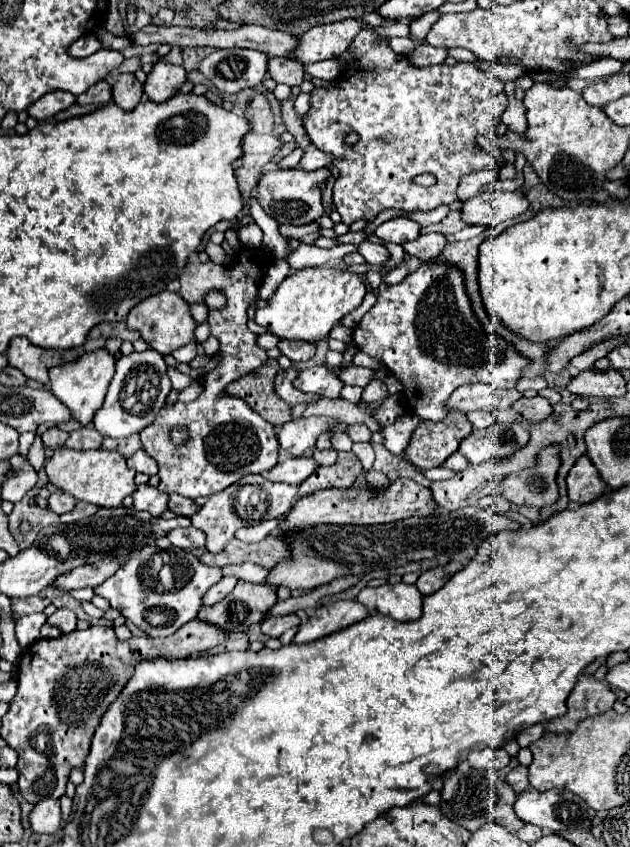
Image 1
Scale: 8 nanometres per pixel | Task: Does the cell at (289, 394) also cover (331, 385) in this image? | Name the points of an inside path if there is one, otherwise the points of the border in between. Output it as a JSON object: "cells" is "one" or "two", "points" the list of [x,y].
{"cells":"two","points":[[298,372],[298,376],[295,378],[295,380],[293,380],[293,386],[297,390],[300,390],[301,392],[318,394],[323,397]]}

